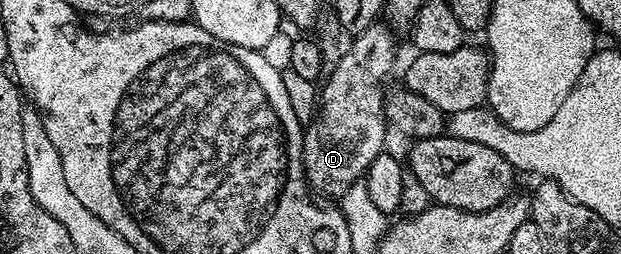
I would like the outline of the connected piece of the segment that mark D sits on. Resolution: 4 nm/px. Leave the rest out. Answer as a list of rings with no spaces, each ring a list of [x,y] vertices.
[[[375,23],[367,31],[356,34],[348,42],[337,64],[328,70],[329,82],[319,89],[319,104],[316,106],[312,121],[303,129],[303,151],[301,162],[305,168],[305,179],[314,194],[322,193],[325,199],[340,199],[347,190],[354,188],[364,178],[371,163],[386,148],[385,98],[383,86],[385,76],[393,69],[393,33],[385,23]]]

